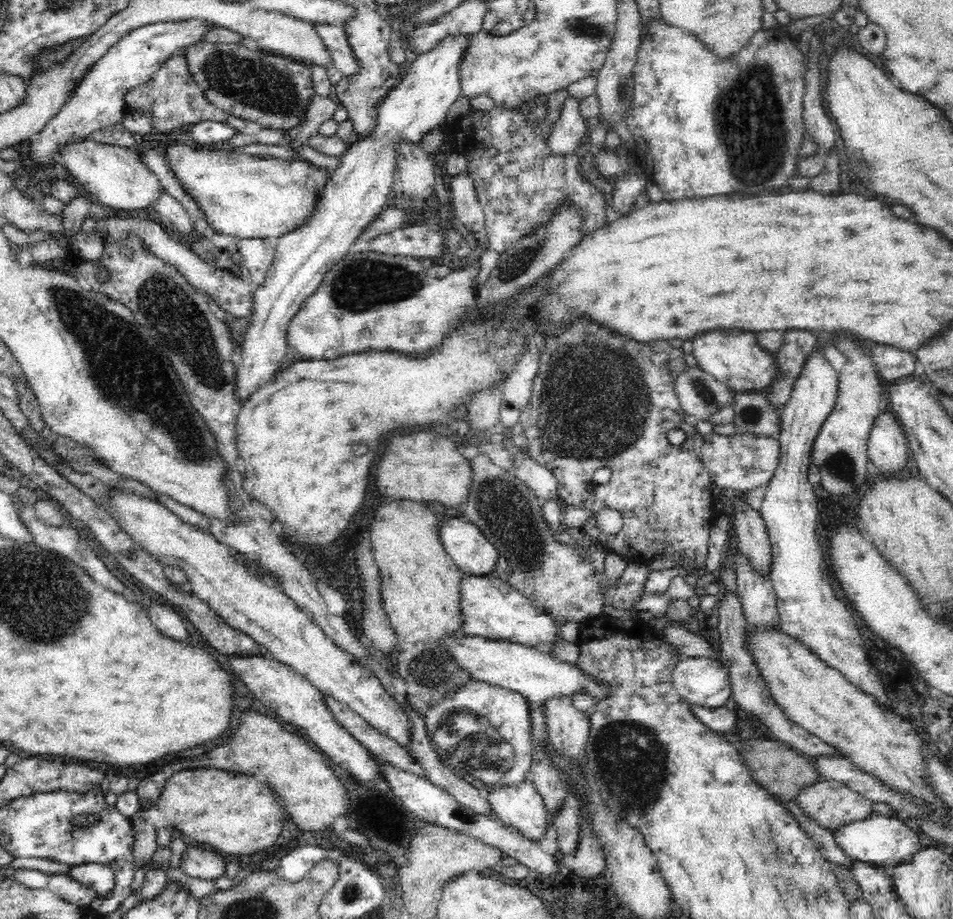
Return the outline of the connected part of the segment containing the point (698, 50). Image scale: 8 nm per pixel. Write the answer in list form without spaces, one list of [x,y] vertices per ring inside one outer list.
[[[660,13],[645,24],[641,30],[640,46],[637,50],[637,62],[632,70],[633,92],[629,100],[629,108],[625,111],[624,121],[634,140],[642,140],[646,144],[646,158],[644,158],[644,172],[652,183],[663,193],[666,201],[680,201],[684,199],[708,198],[718,195],[732,194],[732,192],[746,192],[746,194],[772,194],[774,190],[780,190],[788,184],[790,178],[794,178],[798,170],[798,150],[802,141],[807,136],[806,125],[803,116],[803,98],[805,95],[805,66],[804,55],[800,48],[794,44],[794,40],[788,38],[776,38],[768,36],[766,29],[758,30],[748,40],[750,44],[746,48],[740,48],[730,58],[720,58],[718,54],[712,54],[694,34],[688,34],[686,30],[670,26],[664,22]]]

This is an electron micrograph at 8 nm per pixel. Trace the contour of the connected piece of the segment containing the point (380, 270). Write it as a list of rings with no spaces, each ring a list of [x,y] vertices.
[[[365,251],[344,255],[328,270],[320,287],[304,302],[296,318],[288,324],[287,341],[291,348],[308,360],[332,360],[344,354],[370,352],[370,350],[396,350],[422,356],[430,350],[440,352],[443,338],[462,326],[472,326],[470,312],[477,304],[474,278],[480,264],[468,265],[444,278],[433,278],[422,267],[421,259],[407,256]]]

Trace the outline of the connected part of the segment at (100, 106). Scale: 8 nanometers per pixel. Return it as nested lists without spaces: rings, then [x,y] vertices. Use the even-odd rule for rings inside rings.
[[[186,19],[178,22],[155,22],[125,34],[91,66],[79,82],[74,95],[32,139],[28,152],[32,164],[35,167],[50,166],[56,162],[54,156],[57,148],[64,146],[66,142],[91,138],[92,132],[104,131],[109,126],[121,123],[128,108],[124,101],[126,94],[136,86],[148,82],[150,76],[172,55],[182,53],[186,46],[202,42],[202,36],[210,28],[218,28],[218,25],[198,19]]]

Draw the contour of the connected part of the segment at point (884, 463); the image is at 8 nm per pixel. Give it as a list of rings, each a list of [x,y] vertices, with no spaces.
[[[882,412],[882,416],[876,416],[873,421],[867,444],[870,464],[880,474],[902,474],[909,453],[903,427],[888,412]]]

